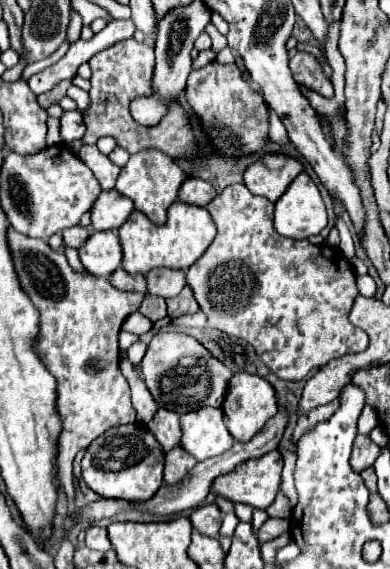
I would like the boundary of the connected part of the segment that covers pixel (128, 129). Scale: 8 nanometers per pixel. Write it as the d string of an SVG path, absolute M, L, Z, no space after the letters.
M126 39L126 41L120 41L120 43L114 43L112 47L96 53L88 63L92 67L92 89L90 89L90 97L92 97L92 105L88 109L88 113L84 115L84 123L86 123L86 135L84 135L84 143L92 145L96 143L100 137L114 137L118 141L120 147L124 147L128 153L138 153L142 149L158 149L174 159L184 159L190 167L192 161L200 161L200 159L194 159L194 133L192 133L192 127L182 111L182 107L178 103L172 103L170 105L170 111L168 115L164 117L164 121L156 127L142 127L138 125L132 117L130 117L130 101L138 95L144 95L144 93L152 93L150 89L150 77L152 77L152 61L154 61L154 47L150 43L138 43L136 39Z

